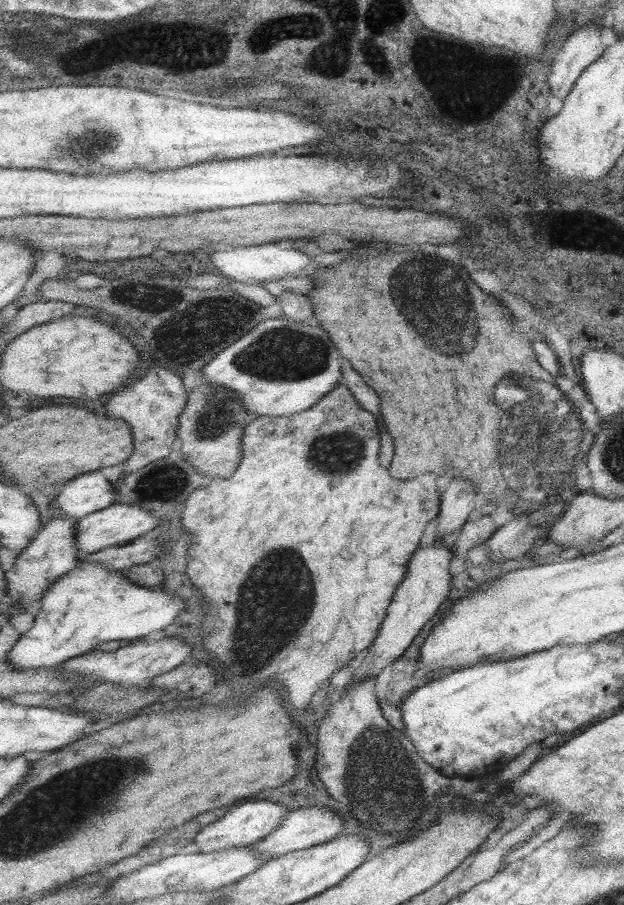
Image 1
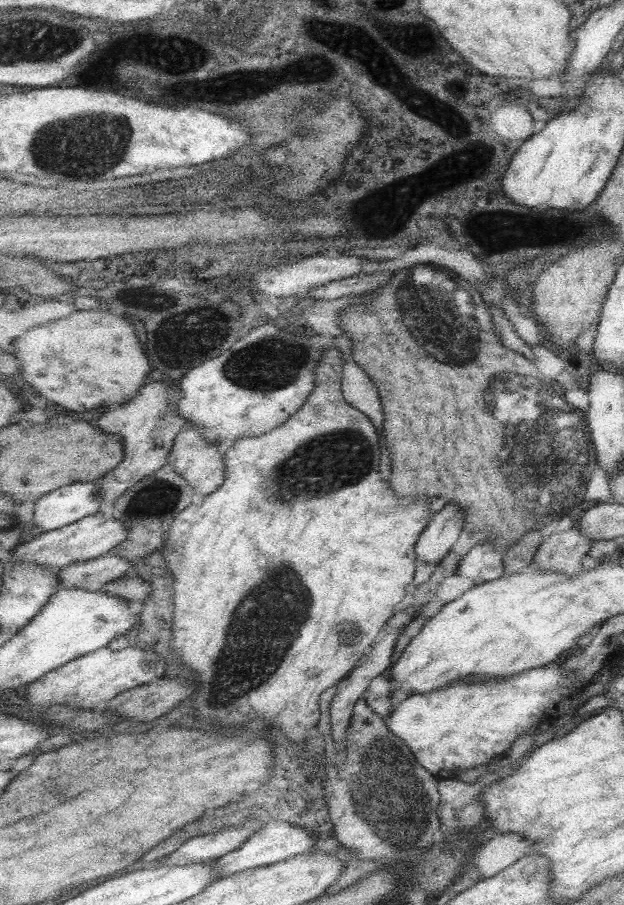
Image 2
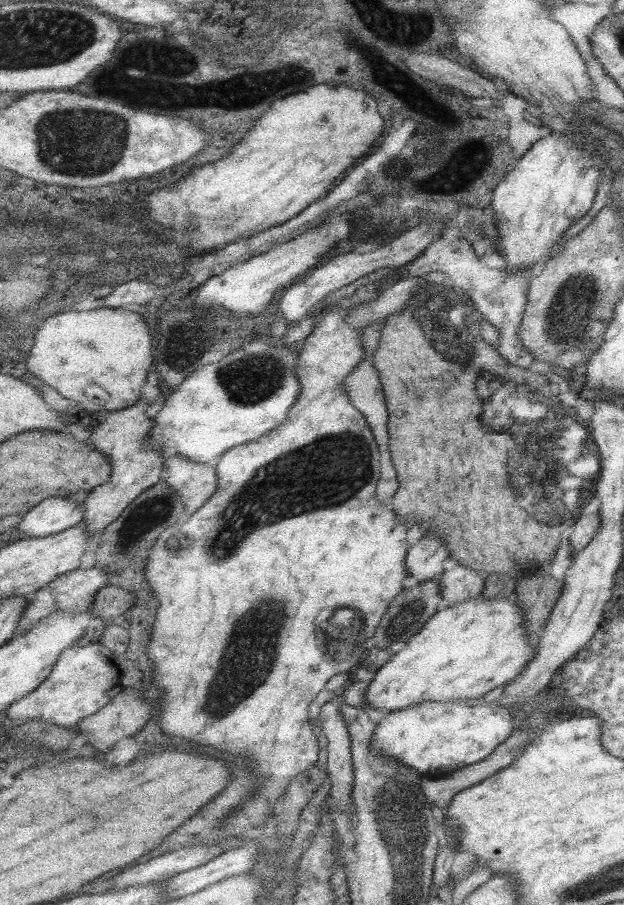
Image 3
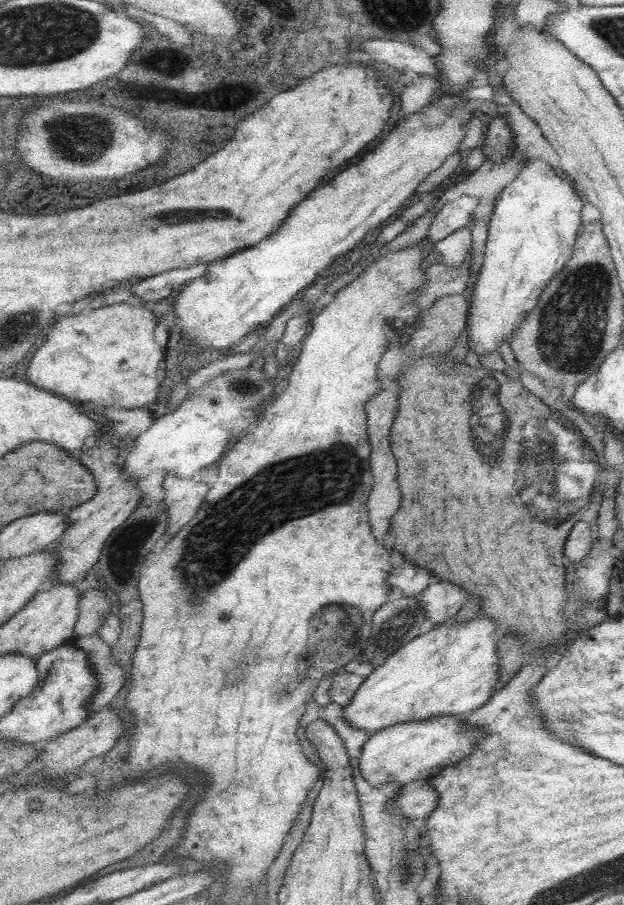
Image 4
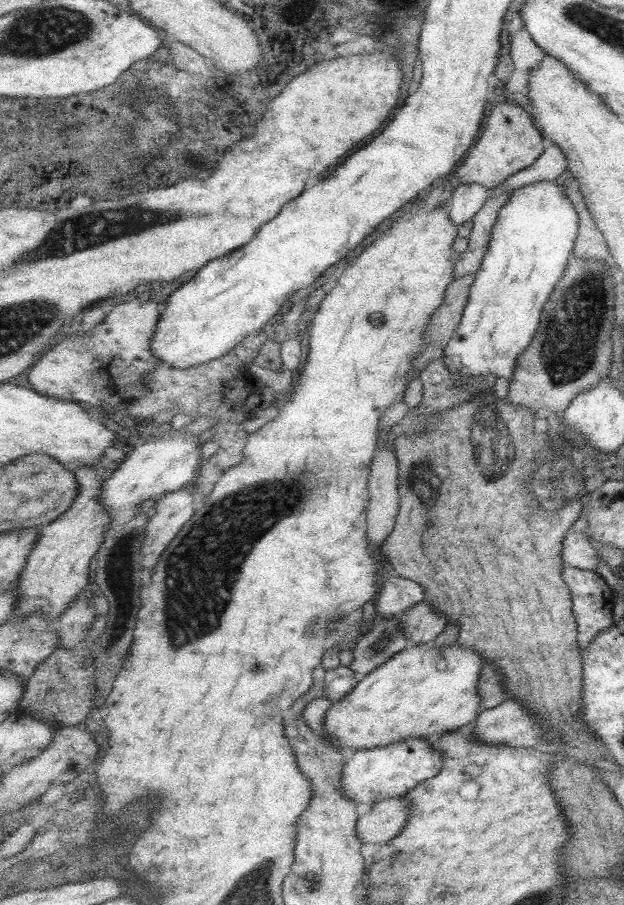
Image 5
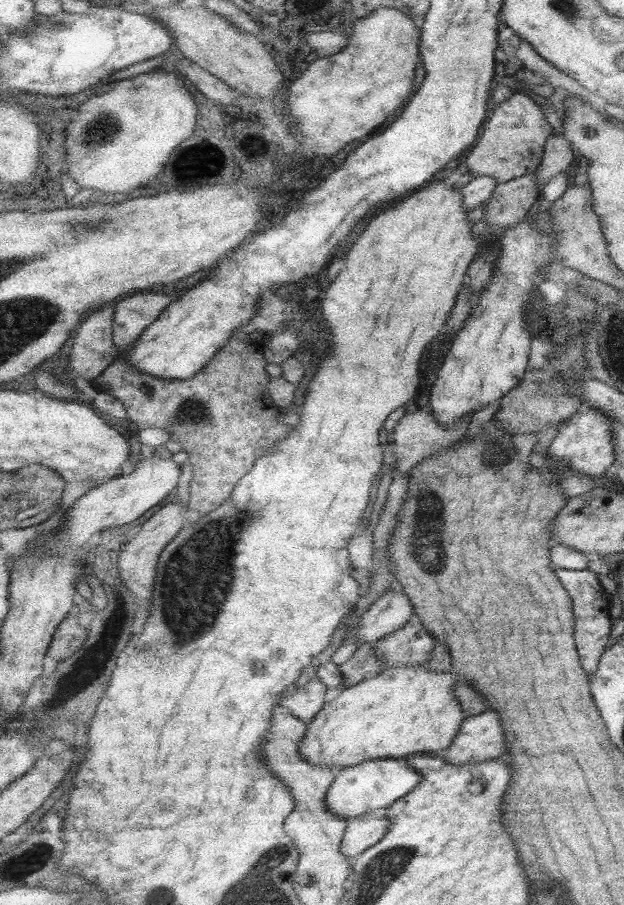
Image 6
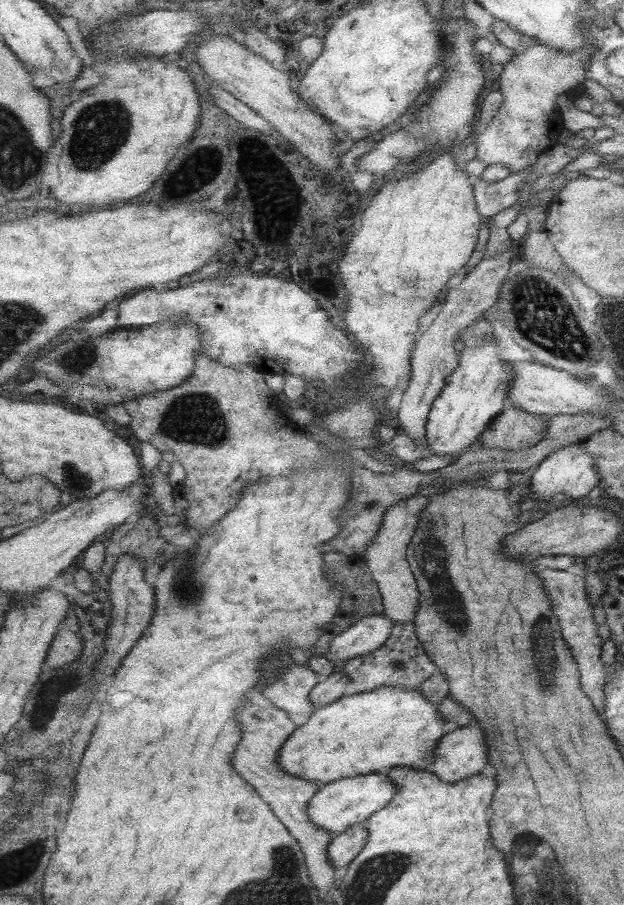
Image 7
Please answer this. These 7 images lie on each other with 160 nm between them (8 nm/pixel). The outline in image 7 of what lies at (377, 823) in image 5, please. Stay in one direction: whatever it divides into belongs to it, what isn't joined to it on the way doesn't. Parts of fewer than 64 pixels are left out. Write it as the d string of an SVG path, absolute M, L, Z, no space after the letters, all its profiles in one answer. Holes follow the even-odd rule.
M366 823L355 824L335 837L331 842L329 854L335 868L340 869L345 866L349 868L367 842L369 842L369 834Z

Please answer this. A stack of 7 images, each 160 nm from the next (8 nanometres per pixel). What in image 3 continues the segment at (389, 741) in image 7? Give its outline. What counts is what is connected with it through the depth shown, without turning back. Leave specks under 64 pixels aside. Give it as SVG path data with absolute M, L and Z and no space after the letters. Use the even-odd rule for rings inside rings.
M481 594L477 598L459 602L453 606L445 605L432 616L407 644L400 649L375 672L366 696L368 706L374 710L395 712L407 710L427 702L453 702L479 698L510 683L526 670L526 666L538 654L538 641L533 641L526 620L528 612L522 608L518 596L509 596L509 600L489 600Z

